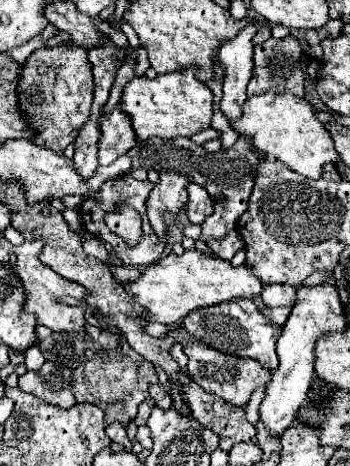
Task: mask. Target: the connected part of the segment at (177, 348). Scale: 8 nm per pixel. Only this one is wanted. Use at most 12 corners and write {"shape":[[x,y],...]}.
{"shape":[[181,343],[169,349],[171,357],[179,363],[181,373],[187,373],[187,355]]}

